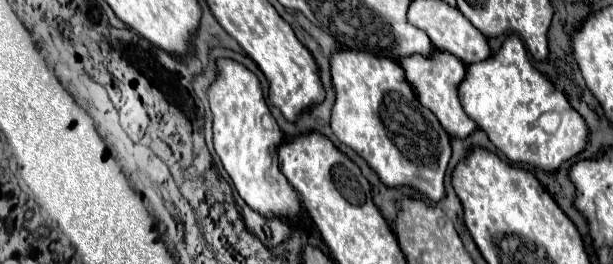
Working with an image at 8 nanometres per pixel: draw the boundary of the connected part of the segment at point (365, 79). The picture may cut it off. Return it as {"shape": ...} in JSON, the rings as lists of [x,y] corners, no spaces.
{"shape":[[[336,51],[330,59],[336,101],[332,131],[352,147],[386,187],[412,187],[432,201],[446,195],[444,175],[450,161],[450,137],[414,95],[400,63],[366,51]]]}

